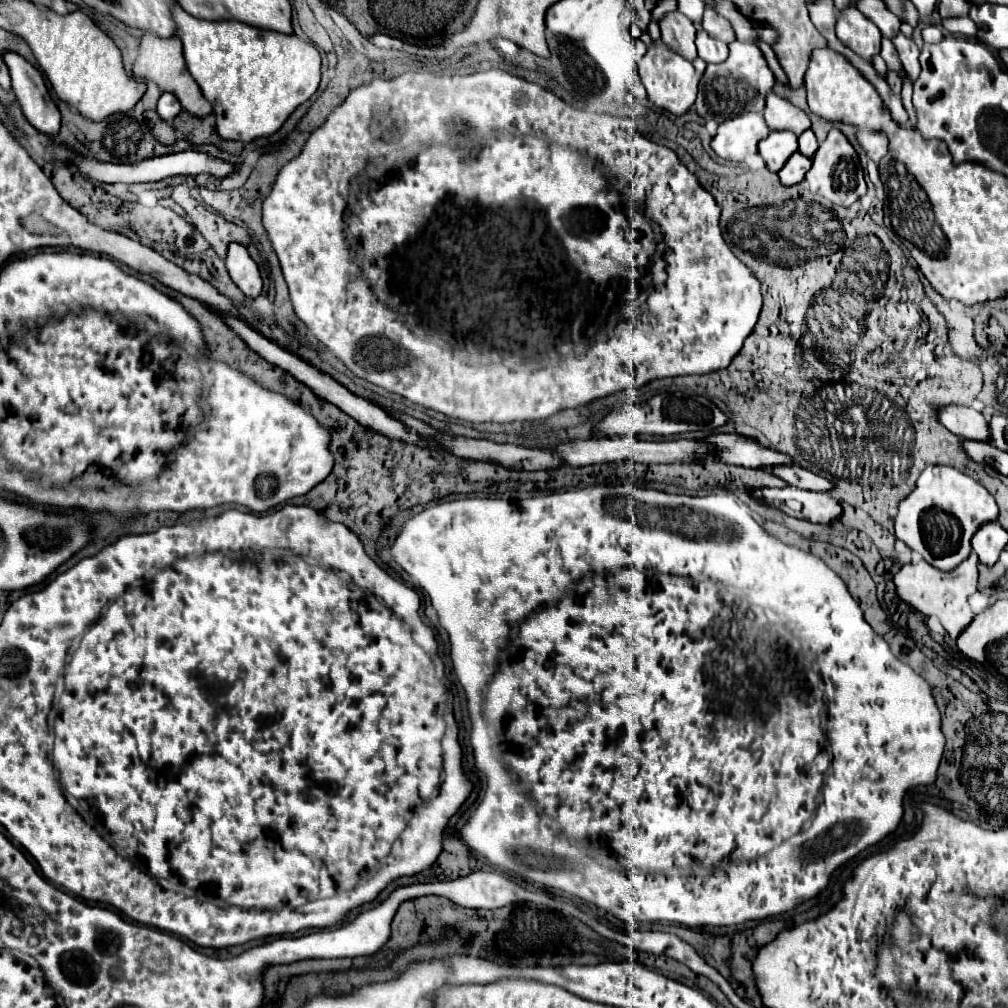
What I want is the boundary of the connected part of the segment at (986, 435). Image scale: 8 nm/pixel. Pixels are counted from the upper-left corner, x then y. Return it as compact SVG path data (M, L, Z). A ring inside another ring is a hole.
M942 407L938 411L938 419L942 425L946 425L948 431L954 435L968 439L968 441L990 441L990 427L982 413L970 409L970 407Z

